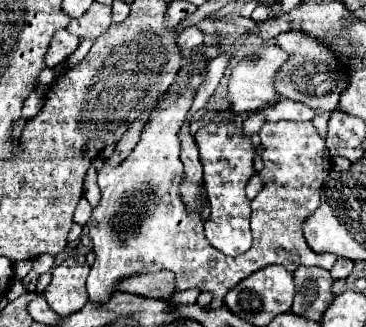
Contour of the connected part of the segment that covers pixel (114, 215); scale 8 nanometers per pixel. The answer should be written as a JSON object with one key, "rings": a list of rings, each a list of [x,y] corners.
{"rings":[[[200,68],[200,74],[194,76],[194,84],[188,84],[188,86],[186,86],[186,84],[176,84],[176,82],[174,82],[172,88],[170,88],[170,96],[164,98],[164,100],[158,104],[158,110],[152,114],[152,120],[148,120],[148,126],[144,128],[142,138],[140,138],[140,142],[136,144],[136,148],[132,150],[132,154],[130,154],[122,164],[118,164],[118,166],[110,166],[108,160],[104,160],[104,166],[98,170],[98,186],[100,186],[100,190],[102,190],[102,200],[100,200],[100,204],[92,210],[92,216],[90,216],[88,224],[86,224],[86,226],[88,226],[88,232],[90,232],[90,238],[92,238],[92,242],[94,242],[94,248],[92,248],[92,250],[94,250],[94,254],[96,254],[96,262],[94,262],[94,266],[92,266],[92,270],[90,270],[90,276],[88,276],[88,294],[90,294],[90,300],[92,300],[92,302],[102,302],[102,300],[106,300],[106,296],[110,296],[110,294],[114,292],[114,284],[116,284],[118,280],[130,276],[130,274],[168,270],[168,272],[174,274],[176,290],[178,292],[190,290],[190,288],[198,288],[200,292],[210,292],[210,294],[214,296],[212,308],[220,308],[220,306],[224,304],[222,298],[226,296],[228,290],[232,290],[240,280],[244,280],[246,276],[250,276],[252,272],[256,272],[256,270],[260,270],[260,268],[264,268],[264,266],[282,264],[288,272],[294,272],[298,266],[320,266],[320,268],[330,270],[332,264],[338,260],[338,256],[334,256],[334,254],[316,254],[316,252],[312,252],[312,250],[308,248],[306,240],[304,240],[304,234],[302,234],[302,220],[306,220],[306,216],[308,216],[310,212],[314,212],[314,208],[318,208],[318,204],[320,204],[320,188],[322,188],[324,178],[330,174],[330,168],[332,168],[332,160],[330,160],[328,148],[326,148],[324,140],[320,138],[320,134],[318,134],[318,130],[314,128],[312,122],[286,122],[286,120],[280,120],[280,122],[266,122],[266,124],[262,126],[262,130],[258,132],[258,136],[260,136],[260,140],[262,140],[262,154],[260,154],[260,156],[262,156],[262,160],[264,160],[264,168],[258,172],[258,176],[262,178],[264,186],[262,186],[262,190],[258,192],[258,196],[251,201],[250,227],[254,239],[252,248],[250,248],[248,252],[244,252],[244,254],[232,258],[232,256],[226,256],[226,254],[222,254],[222,252],[218,252],[218,250],[214,250],[214,248],[210,246],[210,242],[206,240],[206,236],[204,236],[204,232],[202,232],[202,224],[204,224],[204,222],[202,222],[200,212],[198,212],[198,210],[190,210],[190,208],[182,202],[182,198],[180,198],[180,186],[182,186],[182,182],[184,182],[184,178],[182,178],[182,176],[184,176],[184,168],[182,168],[182,162],[180,162],[178,130],[180,130],[180,126],[184,124],[184,120],[186,120],[186,112],[188,112],[188,108],[190,108],[190,104],[192,104],[192,94],[194,94],[194,90],[200,86],[204,72],[206,72],[206,68]]]}

